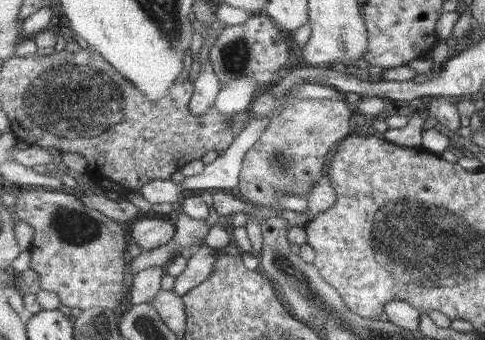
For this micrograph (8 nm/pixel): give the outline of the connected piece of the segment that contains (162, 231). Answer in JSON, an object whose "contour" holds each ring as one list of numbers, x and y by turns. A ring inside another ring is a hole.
{"contour":[[141,218,130,225,129,233,142,251,153,250,169,244,175,238,176,226,161,219]]}

